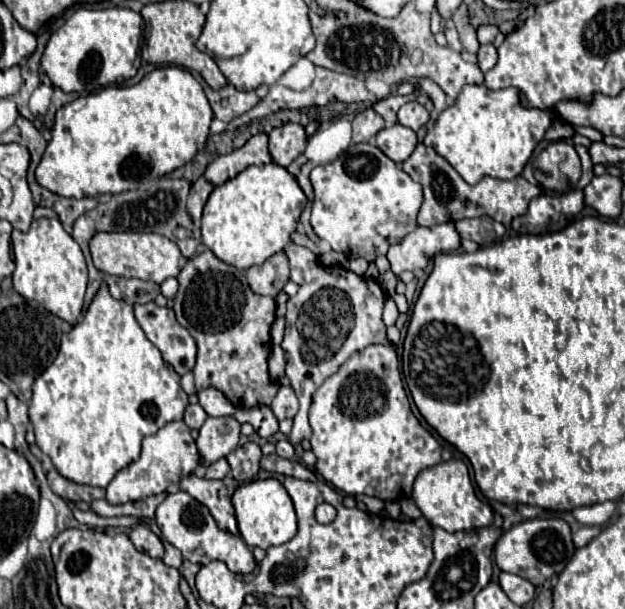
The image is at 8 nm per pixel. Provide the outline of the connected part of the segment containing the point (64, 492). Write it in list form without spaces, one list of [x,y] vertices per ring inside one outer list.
[[[31,445],[31,453],[41,461],[43,471],[45,471],[47,481],[49,481],[49,487],[59,497],[69,499],[69,501],[85,501],[85,503],[91,503],[93,499],[103,499],[105,497],[105,489],[91,487],[91,485],[79,485],[79,483],[73,483],[73,481],[65,479],[63,475],[59,475],[57,469],[53,467],[51,459],[37,445]]]

